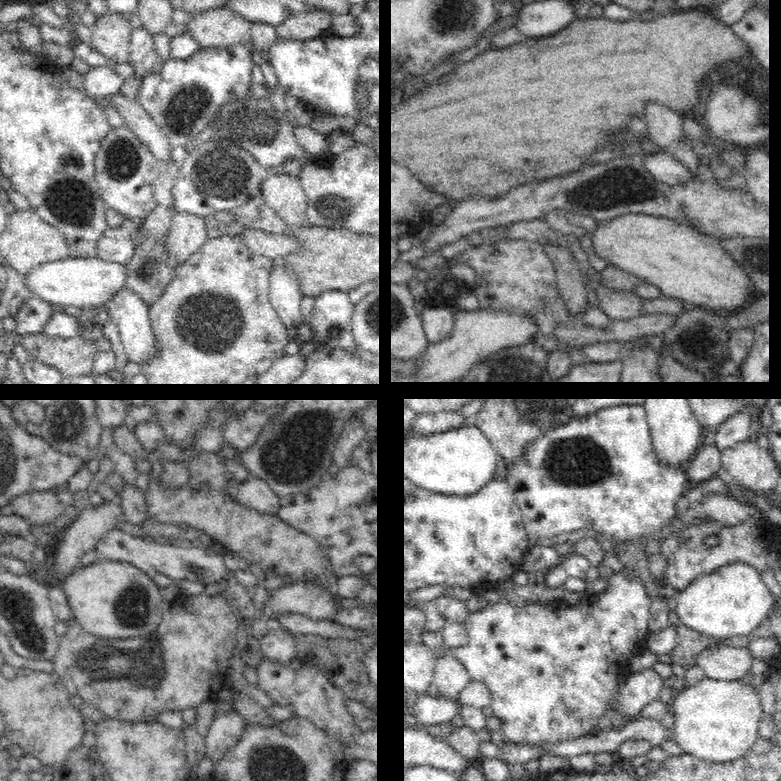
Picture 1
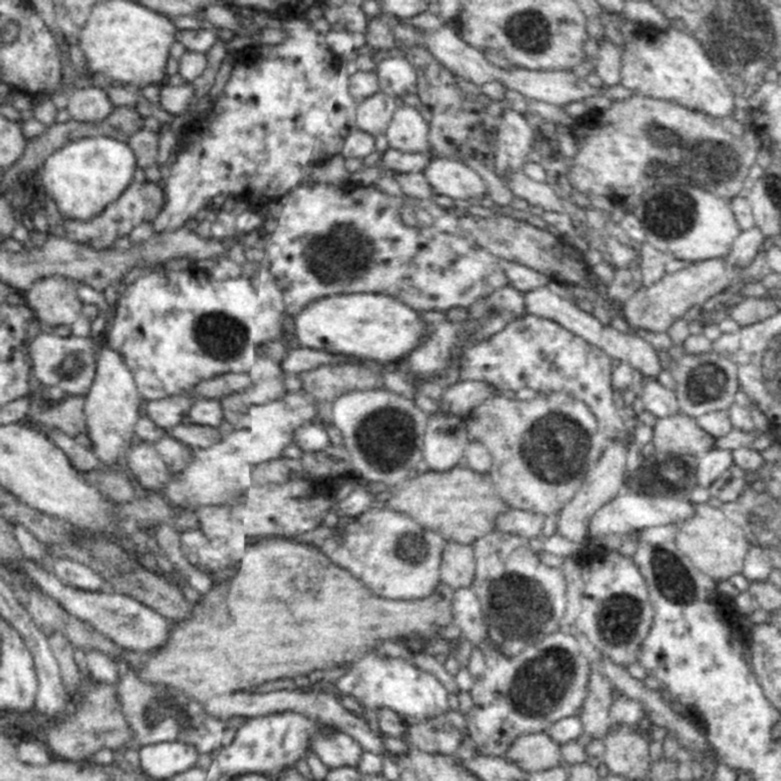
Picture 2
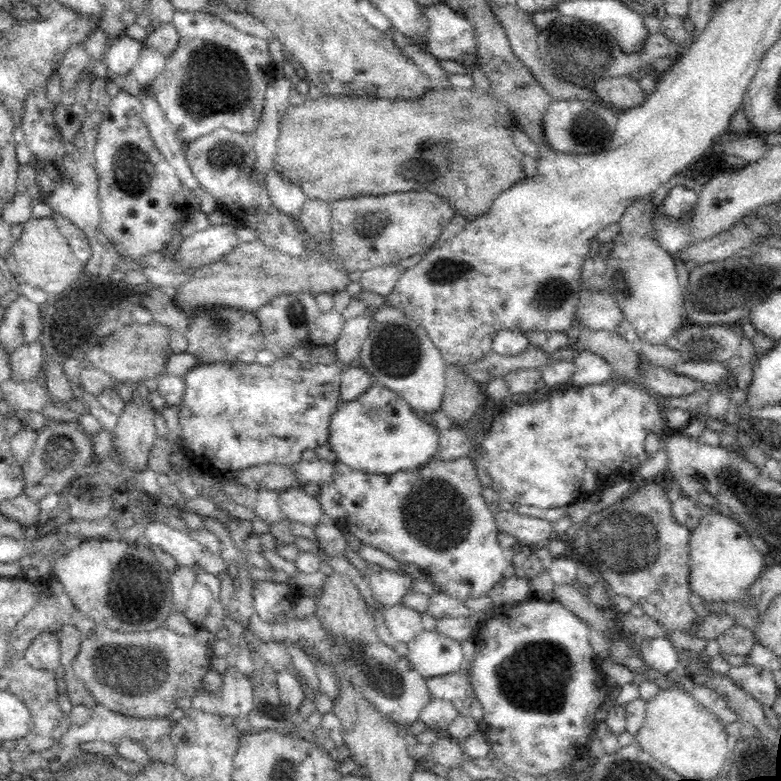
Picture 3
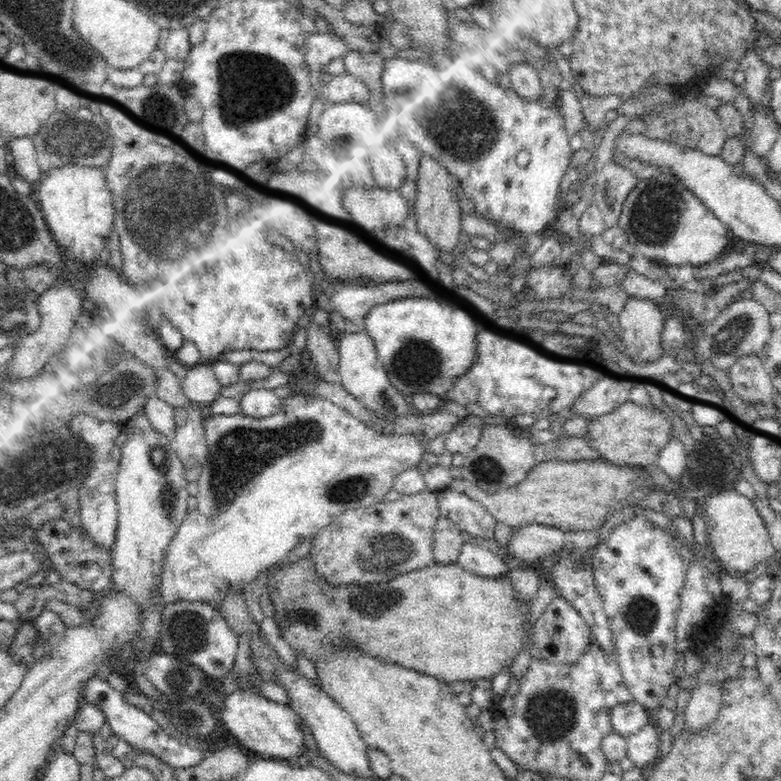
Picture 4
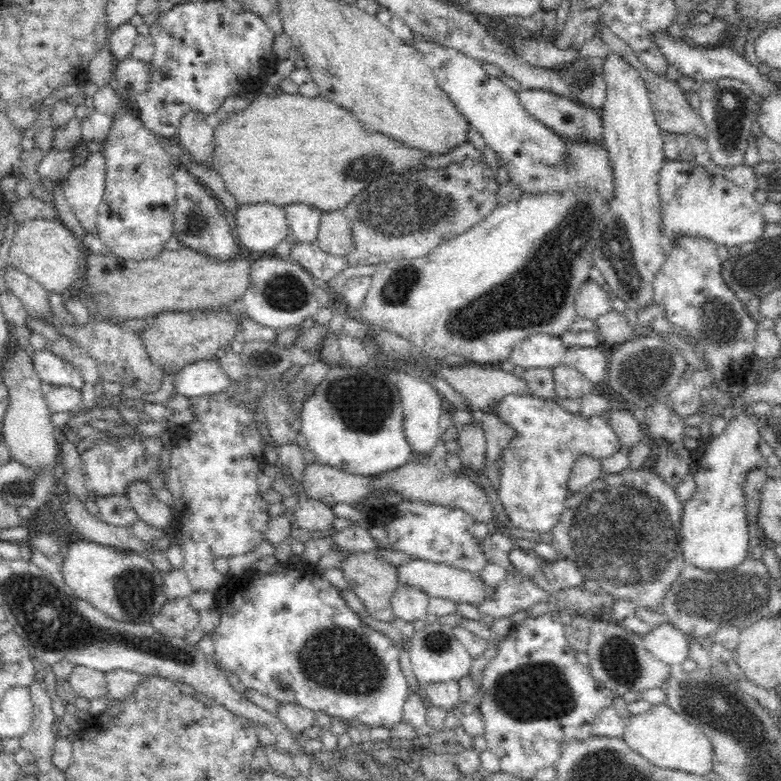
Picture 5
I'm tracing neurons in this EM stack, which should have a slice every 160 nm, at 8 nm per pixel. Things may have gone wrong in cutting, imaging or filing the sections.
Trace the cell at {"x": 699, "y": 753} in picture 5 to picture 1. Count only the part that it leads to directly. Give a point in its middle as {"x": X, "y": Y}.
{"x": 716, "y": 720}

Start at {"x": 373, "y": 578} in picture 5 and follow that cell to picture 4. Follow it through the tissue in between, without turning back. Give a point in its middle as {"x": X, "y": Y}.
{"x": 438, "y": 212}

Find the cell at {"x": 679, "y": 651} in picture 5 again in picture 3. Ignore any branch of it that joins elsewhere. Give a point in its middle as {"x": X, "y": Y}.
{"x": 660, "y": 655}

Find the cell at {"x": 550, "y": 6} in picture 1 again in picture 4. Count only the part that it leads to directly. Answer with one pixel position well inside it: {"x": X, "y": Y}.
{"x": 137, "y": 728}

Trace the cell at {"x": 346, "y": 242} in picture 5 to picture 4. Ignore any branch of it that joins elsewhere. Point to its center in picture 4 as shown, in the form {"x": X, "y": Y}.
{"x": 447, "y": 540}

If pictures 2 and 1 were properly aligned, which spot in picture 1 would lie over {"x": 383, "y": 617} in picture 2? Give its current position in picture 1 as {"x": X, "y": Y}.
{"x": 358, "y": 140}

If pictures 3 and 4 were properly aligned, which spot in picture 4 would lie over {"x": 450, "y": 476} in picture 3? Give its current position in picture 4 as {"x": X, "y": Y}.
{"x": 340, "y": 281}

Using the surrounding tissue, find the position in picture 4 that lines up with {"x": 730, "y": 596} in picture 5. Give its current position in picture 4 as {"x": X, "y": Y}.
{"x": 68, "y": 147}

